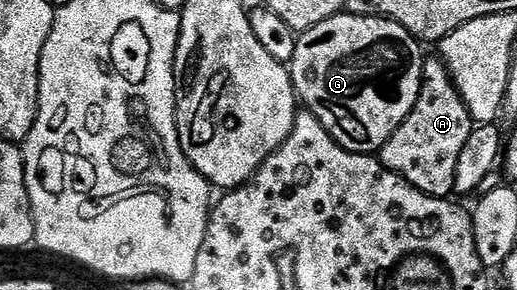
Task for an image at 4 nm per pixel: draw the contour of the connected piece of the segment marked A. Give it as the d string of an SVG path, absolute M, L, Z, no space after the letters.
M428 56L423 62L421 95L417 95L413 111L401 127L393 131L377 156L384 167L392 169L421 192L447 199L455 193L457 158L461 156L461 147L465 147L465 139L469 139L472 128L471 113L457 91L447 64L438 56Z

